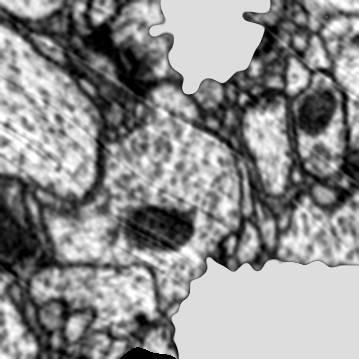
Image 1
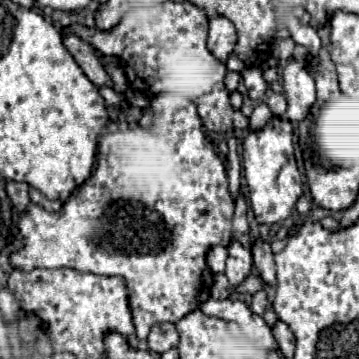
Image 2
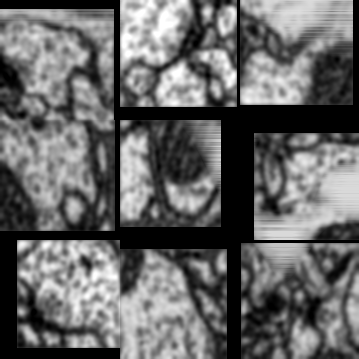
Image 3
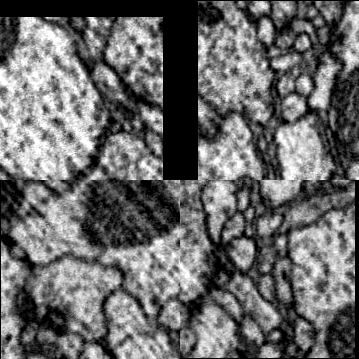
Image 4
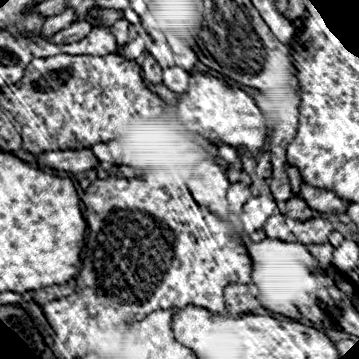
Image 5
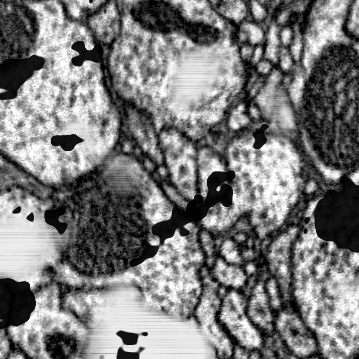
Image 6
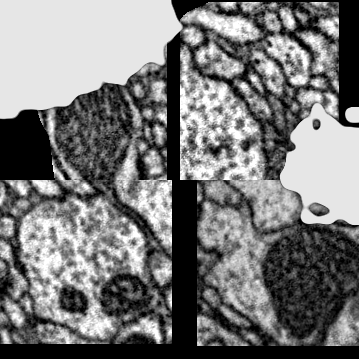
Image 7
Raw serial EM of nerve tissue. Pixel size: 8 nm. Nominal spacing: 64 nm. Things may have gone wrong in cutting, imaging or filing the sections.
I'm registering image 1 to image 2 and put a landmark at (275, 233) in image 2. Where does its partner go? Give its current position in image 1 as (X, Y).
(276, 211)

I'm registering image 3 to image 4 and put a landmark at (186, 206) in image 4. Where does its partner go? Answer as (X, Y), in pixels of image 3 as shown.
(43, 217)

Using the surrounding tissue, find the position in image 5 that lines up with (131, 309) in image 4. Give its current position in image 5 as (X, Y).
(204, 321)

